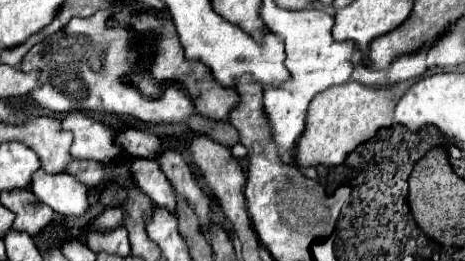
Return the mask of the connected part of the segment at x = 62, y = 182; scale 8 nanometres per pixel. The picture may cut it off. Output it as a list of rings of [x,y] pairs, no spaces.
[[[39,169],[33,175],[31,189],[35,197],[49,205],[59,215],[83,215],[89,209],[89,191],[83,187],[83,183],[75,181],[67,173],[59,175],[47,175],[43,169]]]

